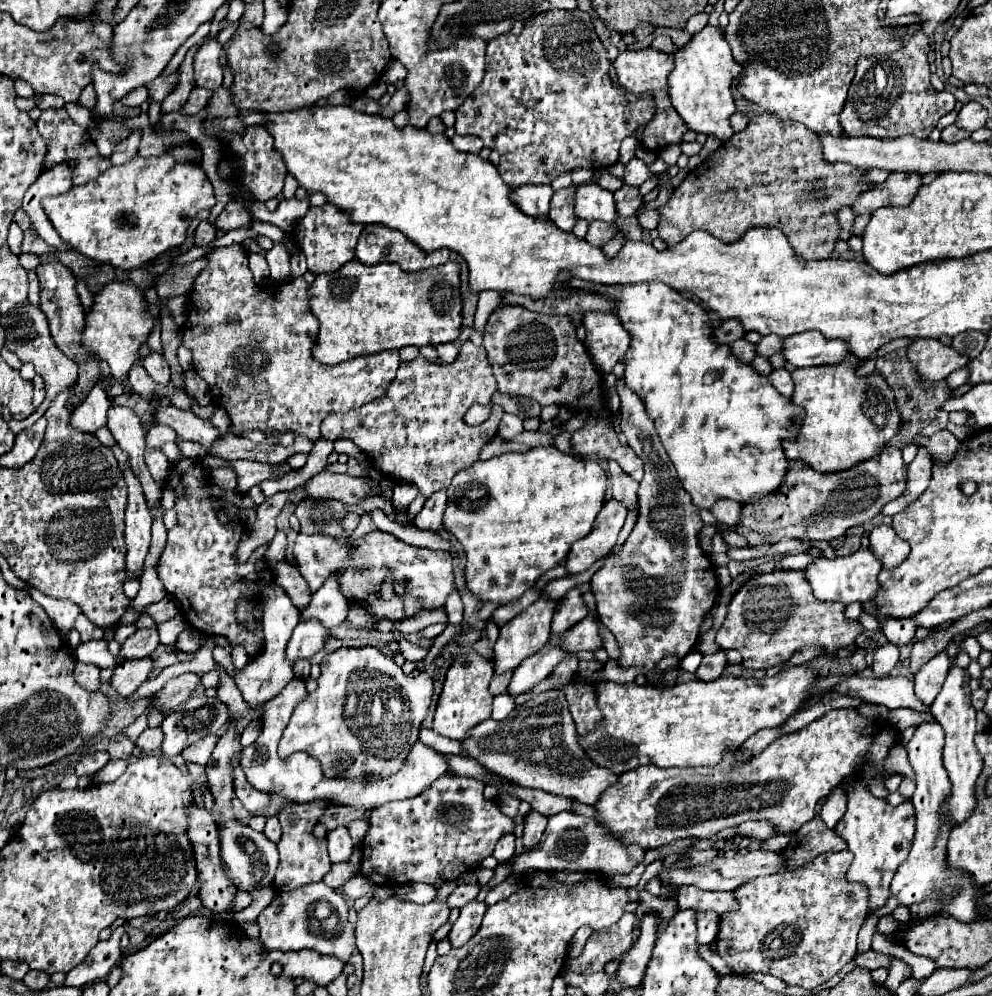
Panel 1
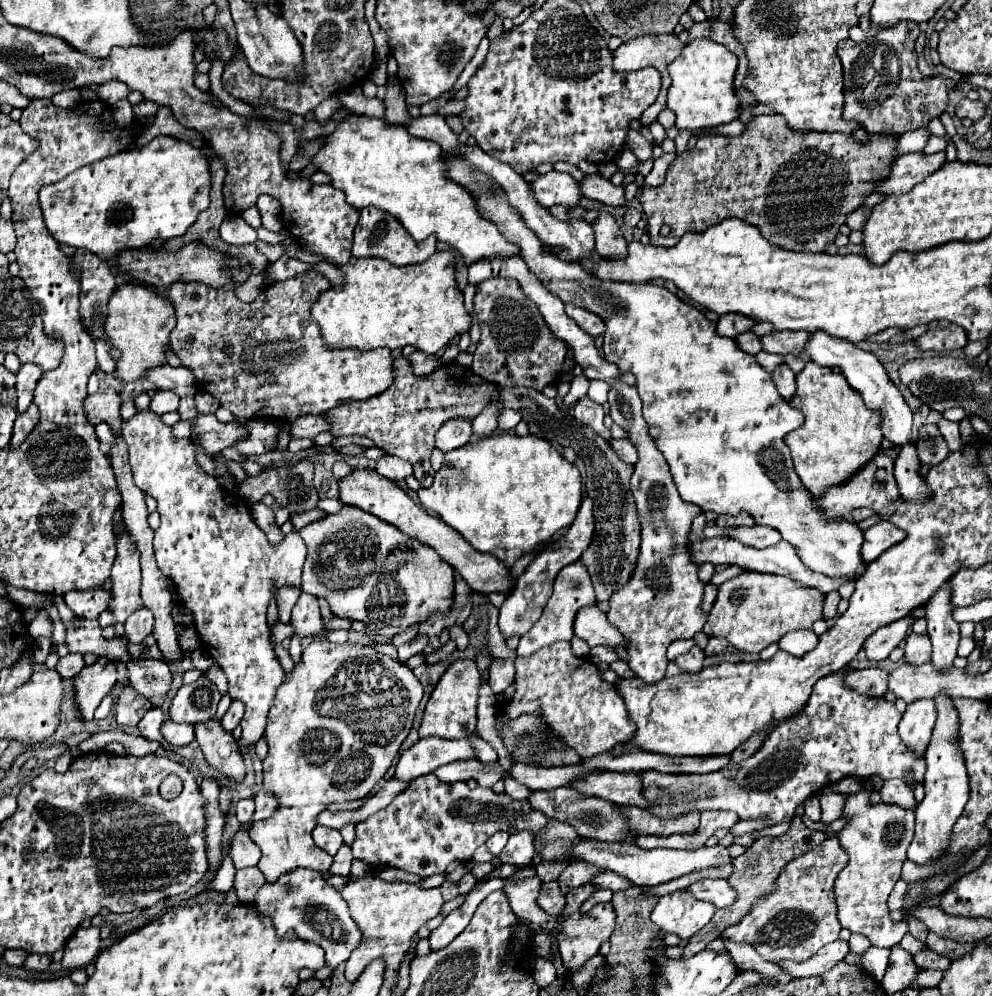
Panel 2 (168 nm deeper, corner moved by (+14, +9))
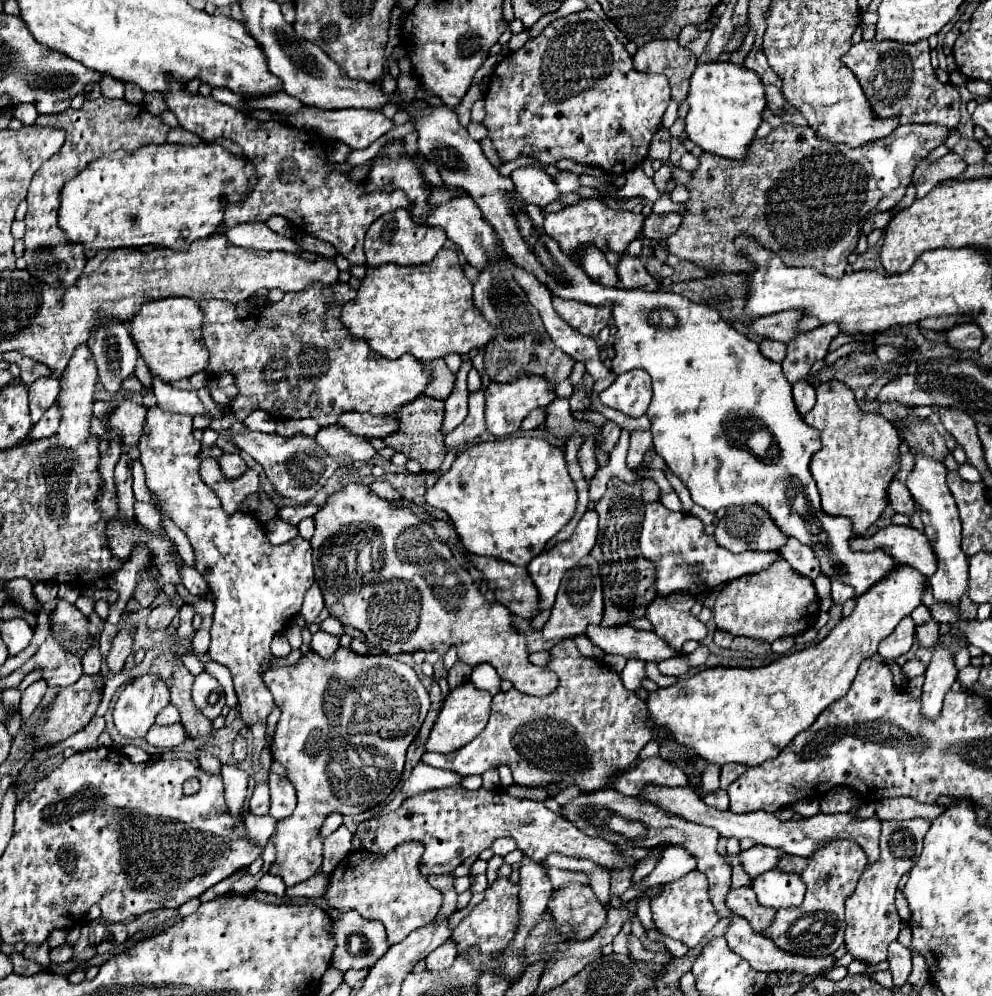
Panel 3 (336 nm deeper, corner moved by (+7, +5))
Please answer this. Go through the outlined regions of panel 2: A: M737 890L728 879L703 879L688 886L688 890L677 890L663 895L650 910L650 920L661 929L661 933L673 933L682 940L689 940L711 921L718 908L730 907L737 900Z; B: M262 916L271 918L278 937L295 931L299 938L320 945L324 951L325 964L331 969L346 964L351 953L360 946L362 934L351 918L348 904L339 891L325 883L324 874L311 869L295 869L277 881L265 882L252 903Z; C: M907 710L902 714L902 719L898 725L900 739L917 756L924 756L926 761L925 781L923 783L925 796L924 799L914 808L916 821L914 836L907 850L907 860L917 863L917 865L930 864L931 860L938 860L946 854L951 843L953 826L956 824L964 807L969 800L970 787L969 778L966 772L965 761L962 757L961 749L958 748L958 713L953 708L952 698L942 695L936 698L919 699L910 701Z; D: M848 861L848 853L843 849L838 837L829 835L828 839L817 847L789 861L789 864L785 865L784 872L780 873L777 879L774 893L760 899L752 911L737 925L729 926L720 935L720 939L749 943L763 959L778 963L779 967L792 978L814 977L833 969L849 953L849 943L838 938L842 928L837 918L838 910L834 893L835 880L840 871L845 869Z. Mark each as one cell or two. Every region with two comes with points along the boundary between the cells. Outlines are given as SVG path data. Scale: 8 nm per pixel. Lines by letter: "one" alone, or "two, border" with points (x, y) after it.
A: two, border (688, 889), (697, 898), (706, 900), (717, 908)
B: one
C: two, border (934, 698), (937, 716), (929, 742), (923, 753), (924, 755)
D: two, border (838, 938), (825, 944), (812, 956), (804, 960), (784, 959), (778, 963)

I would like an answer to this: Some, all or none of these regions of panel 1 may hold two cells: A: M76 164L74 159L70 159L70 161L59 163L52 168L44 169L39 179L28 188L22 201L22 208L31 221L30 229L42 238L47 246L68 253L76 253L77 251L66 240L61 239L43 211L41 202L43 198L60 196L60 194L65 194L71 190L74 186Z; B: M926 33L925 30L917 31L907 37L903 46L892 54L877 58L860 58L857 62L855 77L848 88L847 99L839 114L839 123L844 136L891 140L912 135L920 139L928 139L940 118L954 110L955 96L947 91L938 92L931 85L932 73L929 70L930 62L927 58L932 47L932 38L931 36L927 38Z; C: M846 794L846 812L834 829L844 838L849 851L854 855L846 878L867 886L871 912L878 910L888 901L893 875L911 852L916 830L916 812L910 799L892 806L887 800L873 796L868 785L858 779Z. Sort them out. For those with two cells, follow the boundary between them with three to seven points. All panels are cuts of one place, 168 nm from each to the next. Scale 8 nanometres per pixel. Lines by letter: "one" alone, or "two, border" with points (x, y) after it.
A: one
B: one
C: one

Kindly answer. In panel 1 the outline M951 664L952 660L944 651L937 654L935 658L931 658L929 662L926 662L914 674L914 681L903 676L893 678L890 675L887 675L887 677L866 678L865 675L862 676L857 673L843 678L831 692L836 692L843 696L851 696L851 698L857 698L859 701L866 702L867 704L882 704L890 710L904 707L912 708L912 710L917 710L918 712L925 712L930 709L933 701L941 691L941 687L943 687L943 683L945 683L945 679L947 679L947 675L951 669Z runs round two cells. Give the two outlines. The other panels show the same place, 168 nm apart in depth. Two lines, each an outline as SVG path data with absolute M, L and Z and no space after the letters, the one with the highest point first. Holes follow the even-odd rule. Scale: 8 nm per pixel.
M941 652L926 662L916 674L914 674L914 693L928 709L937 698L949 670L951 669L952 660L946 652Z
M859 673L843 678L831 692L851 696L867 704L887 706L890 710L912 708L925 712L928 708L915 697L914 681L903 676L866 678Z

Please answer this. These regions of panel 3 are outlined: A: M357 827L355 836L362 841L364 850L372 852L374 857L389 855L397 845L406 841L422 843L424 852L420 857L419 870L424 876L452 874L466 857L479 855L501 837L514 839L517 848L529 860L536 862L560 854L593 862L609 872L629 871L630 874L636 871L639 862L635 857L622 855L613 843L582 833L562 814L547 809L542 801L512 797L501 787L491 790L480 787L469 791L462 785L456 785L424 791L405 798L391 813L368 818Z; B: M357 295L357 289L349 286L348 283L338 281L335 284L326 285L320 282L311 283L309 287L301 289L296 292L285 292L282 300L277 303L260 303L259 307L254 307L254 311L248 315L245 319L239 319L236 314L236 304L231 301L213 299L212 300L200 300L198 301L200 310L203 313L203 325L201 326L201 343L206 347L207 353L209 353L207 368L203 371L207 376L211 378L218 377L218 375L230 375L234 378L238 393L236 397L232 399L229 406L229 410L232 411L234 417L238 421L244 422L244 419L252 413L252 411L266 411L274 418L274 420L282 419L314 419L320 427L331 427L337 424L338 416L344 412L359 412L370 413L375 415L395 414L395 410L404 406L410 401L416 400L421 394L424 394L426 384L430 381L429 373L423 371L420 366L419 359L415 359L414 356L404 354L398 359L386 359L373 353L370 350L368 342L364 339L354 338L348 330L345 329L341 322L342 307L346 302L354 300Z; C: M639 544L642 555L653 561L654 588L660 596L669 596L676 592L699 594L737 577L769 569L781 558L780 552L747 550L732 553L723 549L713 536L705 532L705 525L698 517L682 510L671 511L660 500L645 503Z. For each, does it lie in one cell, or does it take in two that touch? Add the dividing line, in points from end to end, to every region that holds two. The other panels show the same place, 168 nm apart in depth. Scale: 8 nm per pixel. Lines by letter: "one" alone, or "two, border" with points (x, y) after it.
A: one
B: one
C: one

